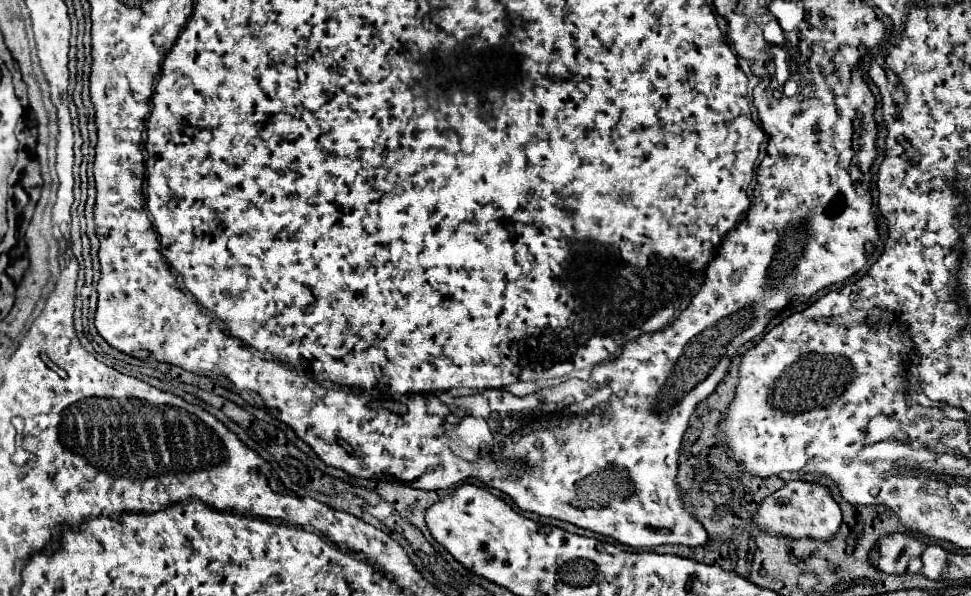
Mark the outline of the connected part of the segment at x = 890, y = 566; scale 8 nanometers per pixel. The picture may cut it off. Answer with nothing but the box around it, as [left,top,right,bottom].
[877,533,925,575]

